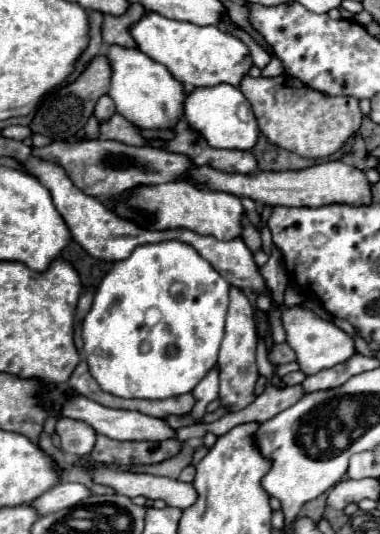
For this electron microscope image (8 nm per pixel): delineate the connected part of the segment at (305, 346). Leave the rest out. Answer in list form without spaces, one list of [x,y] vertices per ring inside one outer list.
[[[281,307],[281,311],[283,311],[281,317],[283,327],[287,331],[287,343],[295,349],[297,363],[305,375],[315,375],[323,369],[331,369],[337,363],[349,361],[357,353],[353,337],[341,331],[333,321],[323,321],[313,311],[307,311],[303,307],[291,307],[291,309]]]

